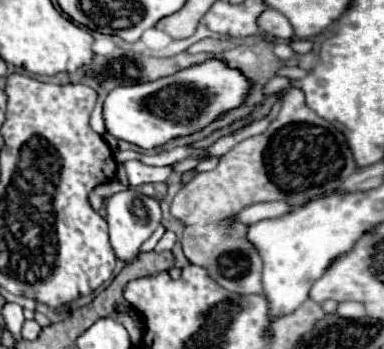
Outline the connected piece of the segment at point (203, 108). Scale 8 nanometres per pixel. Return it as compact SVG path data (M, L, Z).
M210 58L154 82L112 90L102 108L106 132L140 148L156 148L166 144L170 138L198 132L224 112L240 106L248 88L250 82L242 72L228 68L222 60Z

